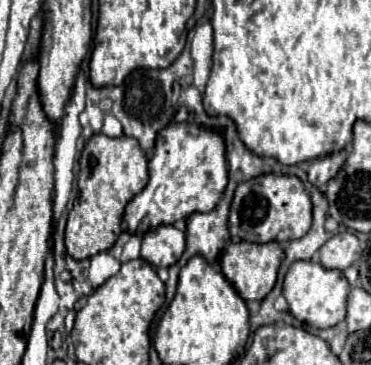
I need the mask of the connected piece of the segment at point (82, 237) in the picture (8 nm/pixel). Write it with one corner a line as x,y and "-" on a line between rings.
92,135
80,155
78,171
78,199
68,213
66,249
74,259
88,259
96,253
108,251
122,233
122,213
126,203
138,195
148,183
148,159
134,137
106,137

